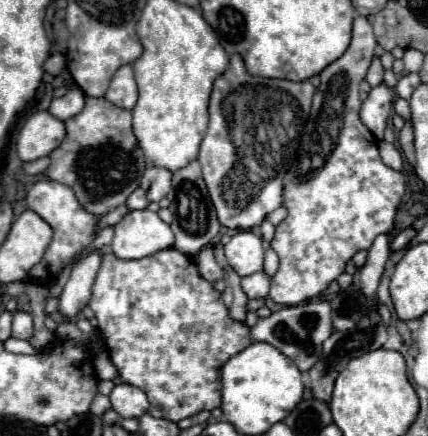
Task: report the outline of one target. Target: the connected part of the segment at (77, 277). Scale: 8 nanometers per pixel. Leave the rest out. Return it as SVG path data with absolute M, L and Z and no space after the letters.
M90 251L74 265L58 305L58 311L62 313L64 319L74 319L82 311L82 307L88 305L92 297L92 285L102 265L102 257L104 257L102 251Z

